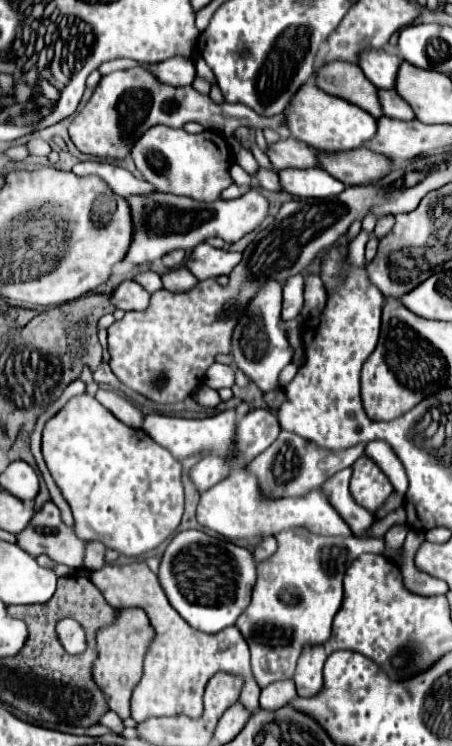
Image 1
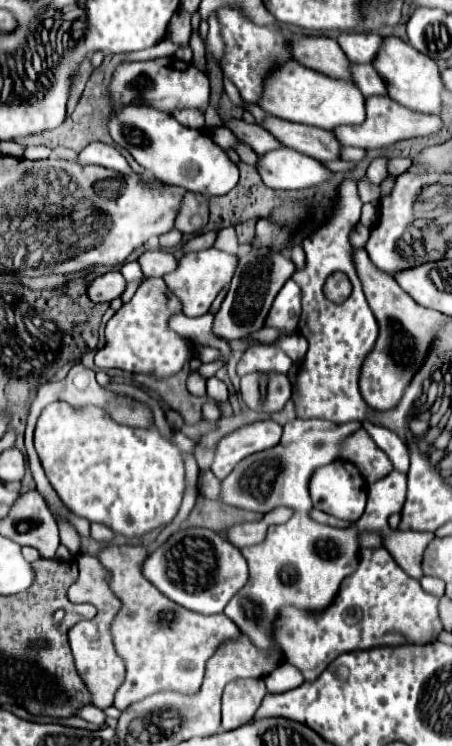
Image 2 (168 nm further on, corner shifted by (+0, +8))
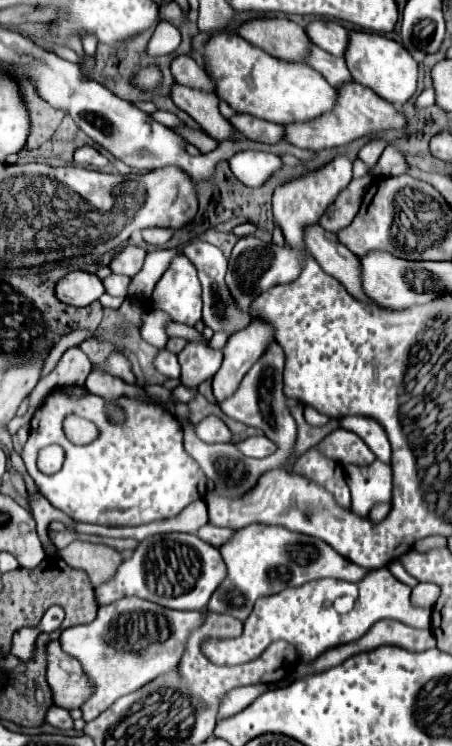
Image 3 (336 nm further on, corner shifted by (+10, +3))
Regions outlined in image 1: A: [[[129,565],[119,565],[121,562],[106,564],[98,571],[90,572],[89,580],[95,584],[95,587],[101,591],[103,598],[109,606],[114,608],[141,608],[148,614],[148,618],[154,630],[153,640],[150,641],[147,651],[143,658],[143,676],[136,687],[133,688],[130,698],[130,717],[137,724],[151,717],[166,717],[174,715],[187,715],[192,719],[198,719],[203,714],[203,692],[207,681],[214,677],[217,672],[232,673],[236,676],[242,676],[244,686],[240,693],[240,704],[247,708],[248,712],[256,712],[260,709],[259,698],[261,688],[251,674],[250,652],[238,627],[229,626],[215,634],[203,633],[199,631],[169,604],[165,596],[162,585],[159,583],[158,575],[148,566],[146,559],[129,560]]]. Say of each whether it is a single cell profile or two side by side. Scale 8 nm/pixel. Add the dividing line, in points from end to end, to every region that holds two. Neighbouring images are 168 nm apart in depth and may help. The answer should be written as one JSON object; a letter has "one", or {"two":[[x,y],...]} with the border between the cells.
{"A":"one"}

